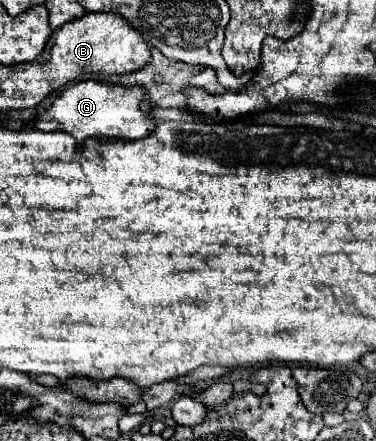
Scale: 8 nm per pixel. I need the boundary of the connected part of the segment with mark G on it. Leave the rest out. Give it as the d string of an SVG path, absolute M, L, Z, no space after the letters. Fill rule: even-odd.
M94 80L68 86L54 104L40 114L32 126L42 132L66 132L82 146L86 138L114 138L114 140L140 140L154 130L154 120L138 104L144 100L142 88L124 88L112 84L100 84Z

